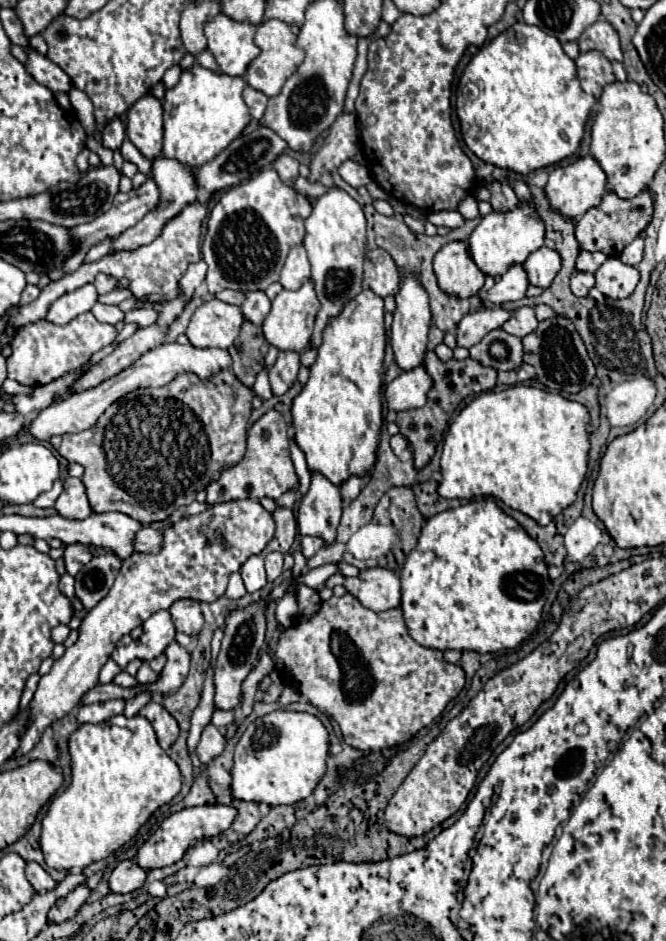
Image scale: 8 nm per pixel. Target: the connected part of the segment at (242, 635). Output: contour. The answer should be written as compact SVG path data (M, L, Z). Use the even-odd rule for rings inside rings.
M298 578L296 580L286 580L280 586L273 588L272 592L266 598L260 598L256 602L250 602L244 608L232 610L226 618L224 624L224 640L222 640L222 648L214 666L214 684L216 684L216 696L214 696L214 704L216 708L222 710L232 710L240 704L240 684L242 680L248 676L248 672L254 668L254 664L258 662L258 652L264 646L264 636L266 636L266 608L272 600L282 598L282 592L286 592L288 586L298 586Z

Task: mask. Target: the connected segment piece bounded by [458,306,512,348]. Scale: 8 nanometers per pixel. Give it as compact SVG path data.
M502 306L494 308L478 308L476 312L466 314L458 324L458 346L470 348L478 344L490 330L502 328L502 324L510 318L510 310Z

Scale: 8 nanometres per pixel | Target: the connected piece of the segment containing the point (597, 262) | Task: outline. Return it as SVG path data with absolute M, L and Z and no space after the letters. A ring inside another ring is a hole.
M582 250L578 260L576 260L576 270L580 270L580 272L596 272L602 266L602 262L606 262L606 258L608 256L604 252L586 252L586 250Z

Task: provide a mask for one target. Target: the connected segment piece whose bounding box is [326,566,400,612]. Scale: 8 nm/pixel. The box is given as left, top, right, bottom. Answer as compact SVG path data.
M366 568L354 578L334 574L326 580L328 588L338 584L342 584L350 594L354 594L354 598L374 612L400 606L400 578L388 568Z

